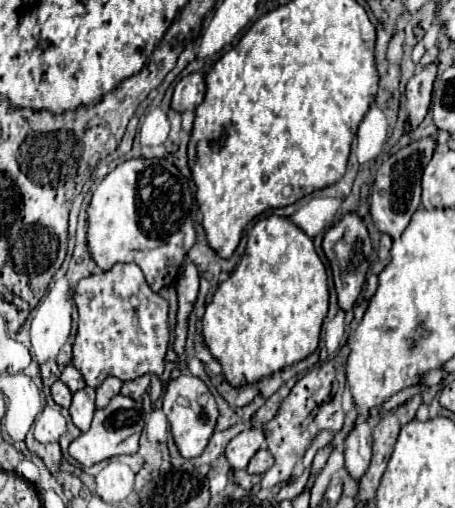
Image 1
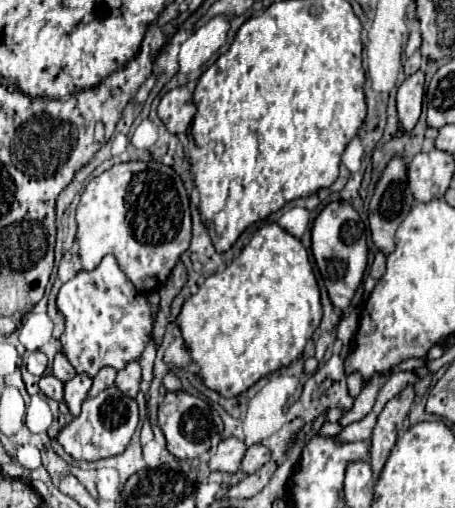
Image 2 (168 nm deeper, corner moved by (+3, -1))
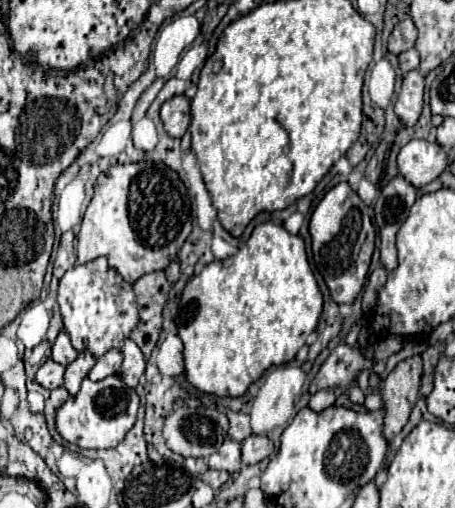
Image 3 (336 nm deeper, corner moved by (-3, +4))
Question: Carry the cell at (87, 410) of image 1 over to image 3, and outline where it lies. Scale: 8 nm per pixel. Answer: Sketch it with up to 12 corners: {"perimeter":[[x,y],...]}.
{"perimeter":[[82,351],[66,367],[64,387],[70,395],[80,393],[96,359]]}

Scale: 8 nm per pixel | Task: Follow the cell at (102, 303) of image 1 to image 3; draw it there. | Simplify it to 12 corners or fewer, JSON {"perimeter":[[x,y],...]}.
{"perimeter":[[106,257],[60,279],[76,351],[100,359],[140,323],[136,293]]}

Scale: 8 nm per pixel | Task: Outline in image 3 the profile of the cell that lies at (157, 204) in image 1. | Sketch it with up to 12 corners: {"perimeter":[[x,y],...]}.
{"perimeter":[[112,165],[94,183],[78,263],[124,281],[166,269],[190,233],[176,171]]}

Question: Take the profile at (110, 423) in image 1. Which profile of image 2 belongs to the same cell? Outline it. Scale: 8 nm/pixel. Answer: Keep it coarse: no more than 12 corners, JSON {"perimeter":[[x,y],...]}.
{"perimeter":[[116,386],[82,402],[58,442],[76,460],[126,450],[134,398]]}

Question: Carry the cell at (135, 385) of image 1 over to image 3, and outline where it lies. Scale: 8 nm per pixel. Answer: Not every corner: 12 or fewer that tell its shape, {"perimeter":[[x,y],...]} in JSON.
{"perimeter":[[132,339],[122,345],[120,379],[136,387],[146,367],[142,351]]}

